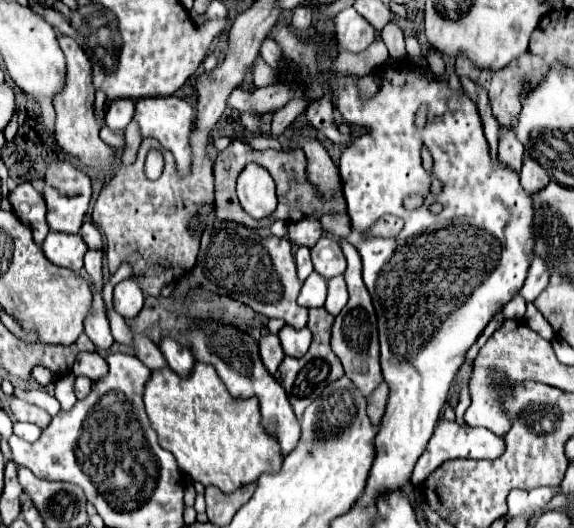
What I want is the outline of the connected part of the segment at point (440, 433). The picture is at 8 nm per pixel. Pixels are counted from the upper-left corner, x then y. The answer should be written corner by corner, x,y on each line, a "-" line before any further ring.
440,419
438,425
436,425
436,431
426,447
426,451
420,455
416,467
414,467
414,473
412,473
412,485
414,487
420,487
426,477
438,469
444,461
450,461
450,459
458,459
458,457
468,457
468,459
498,459
502,455
502,451
506,451
506,443
502,437
494,435
492,431
486,431
484,427
460,427
458,423
450,423
450,421
444,421

